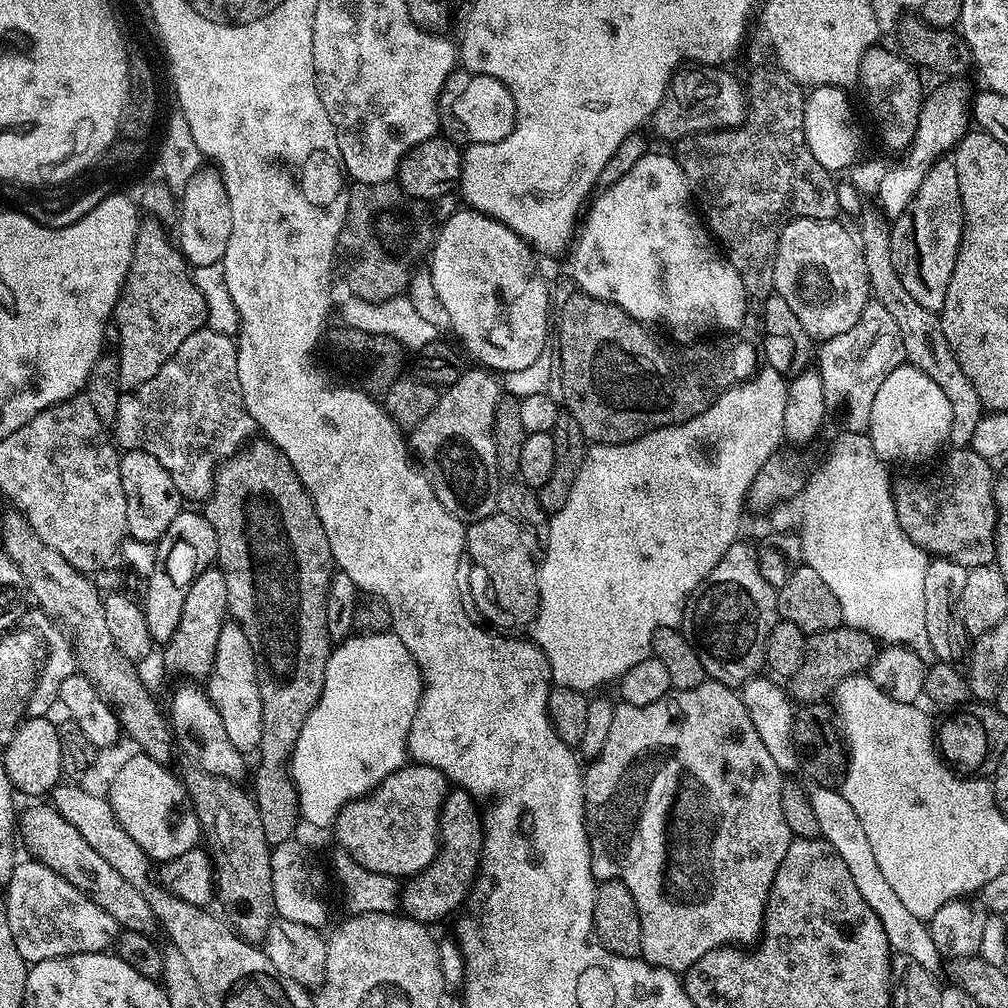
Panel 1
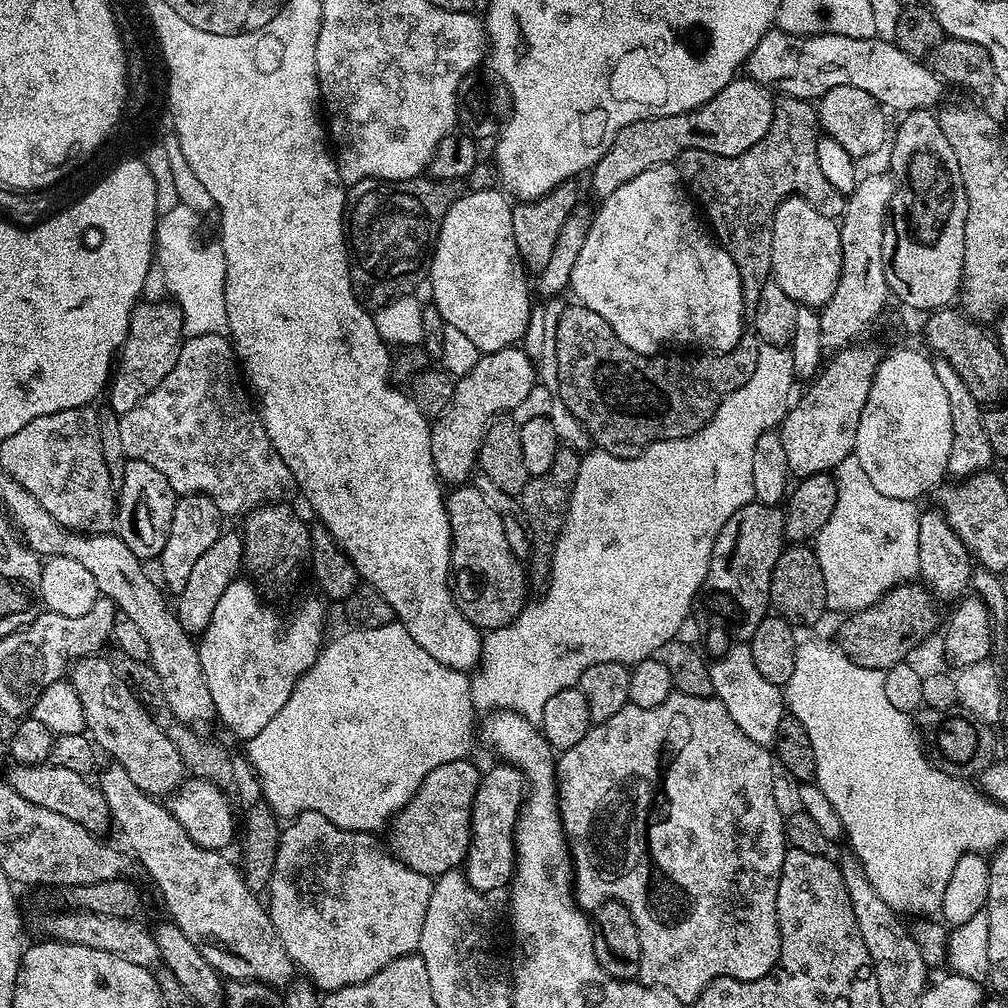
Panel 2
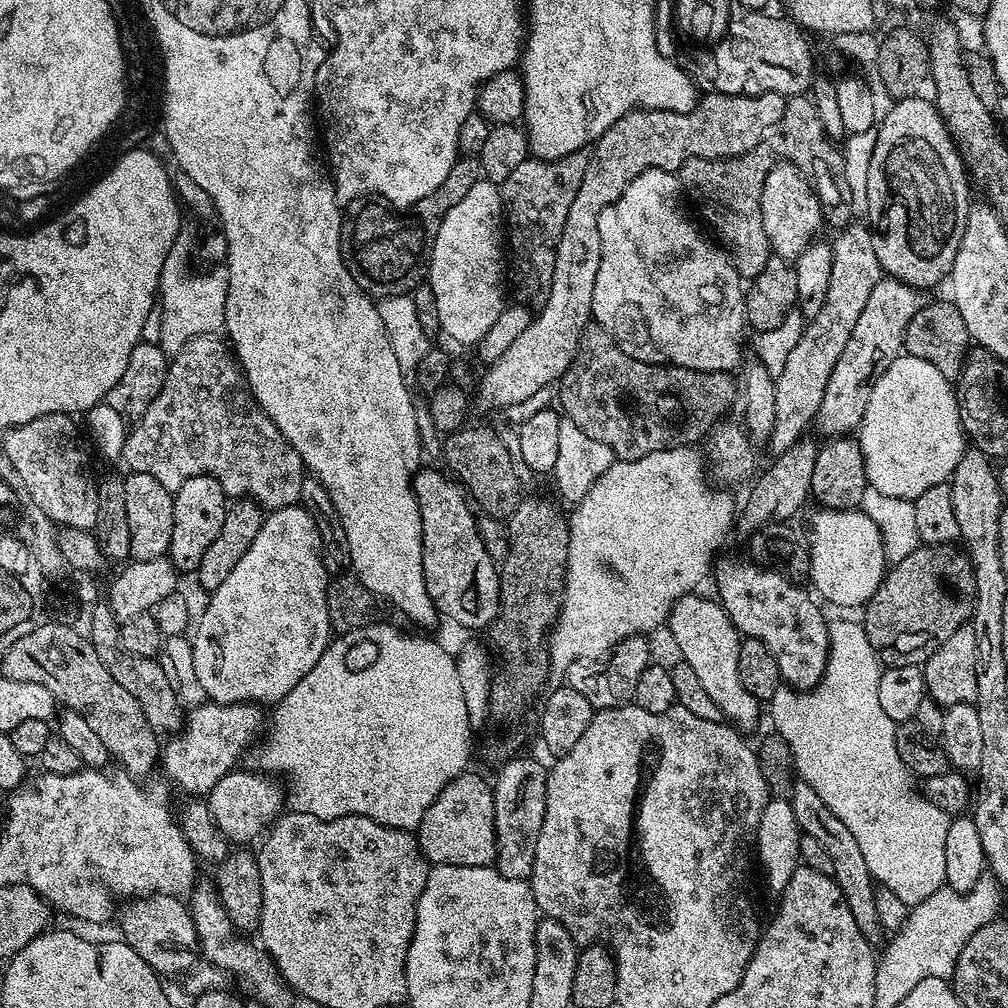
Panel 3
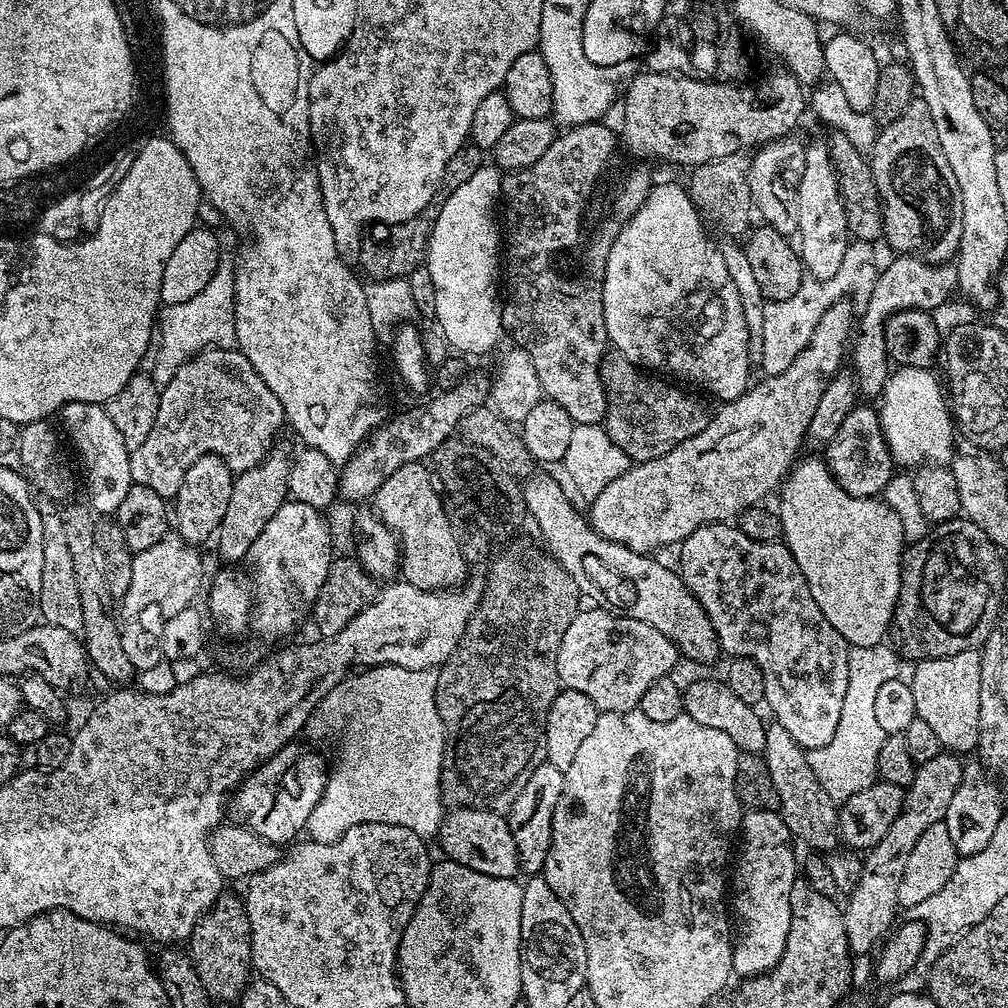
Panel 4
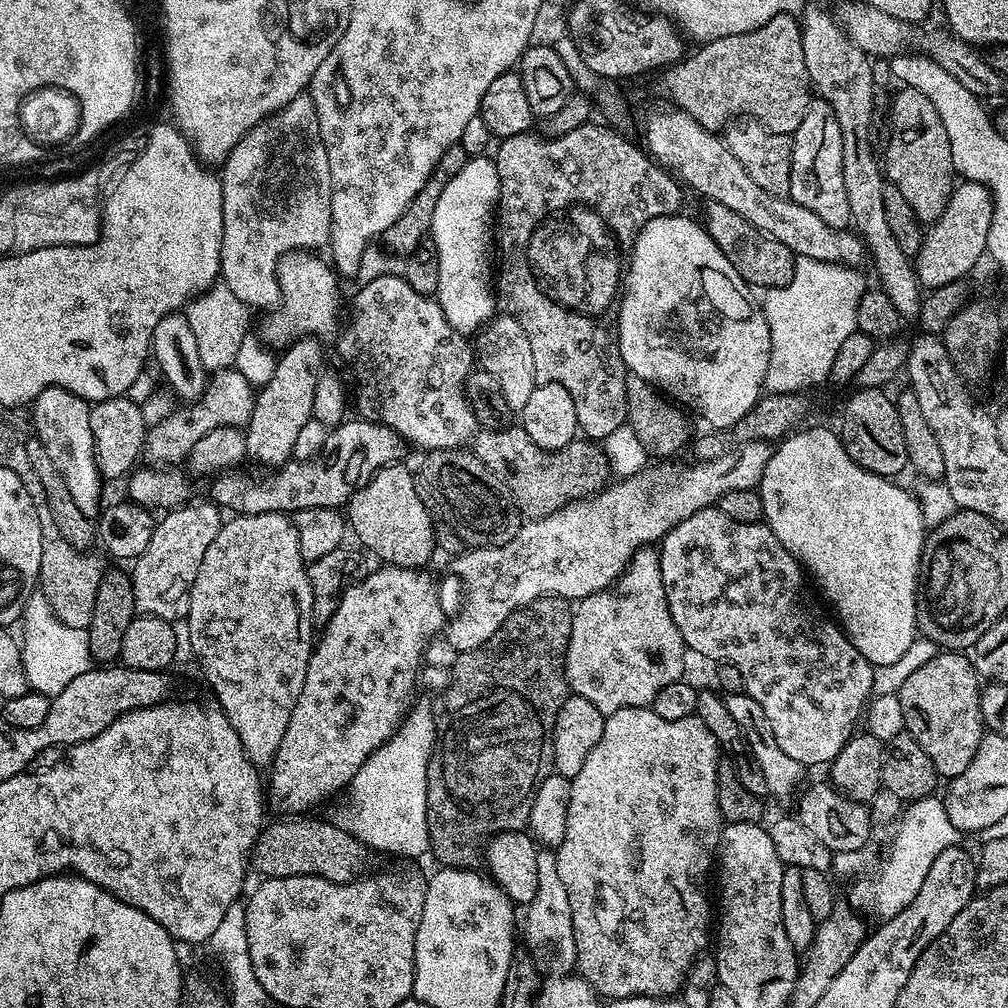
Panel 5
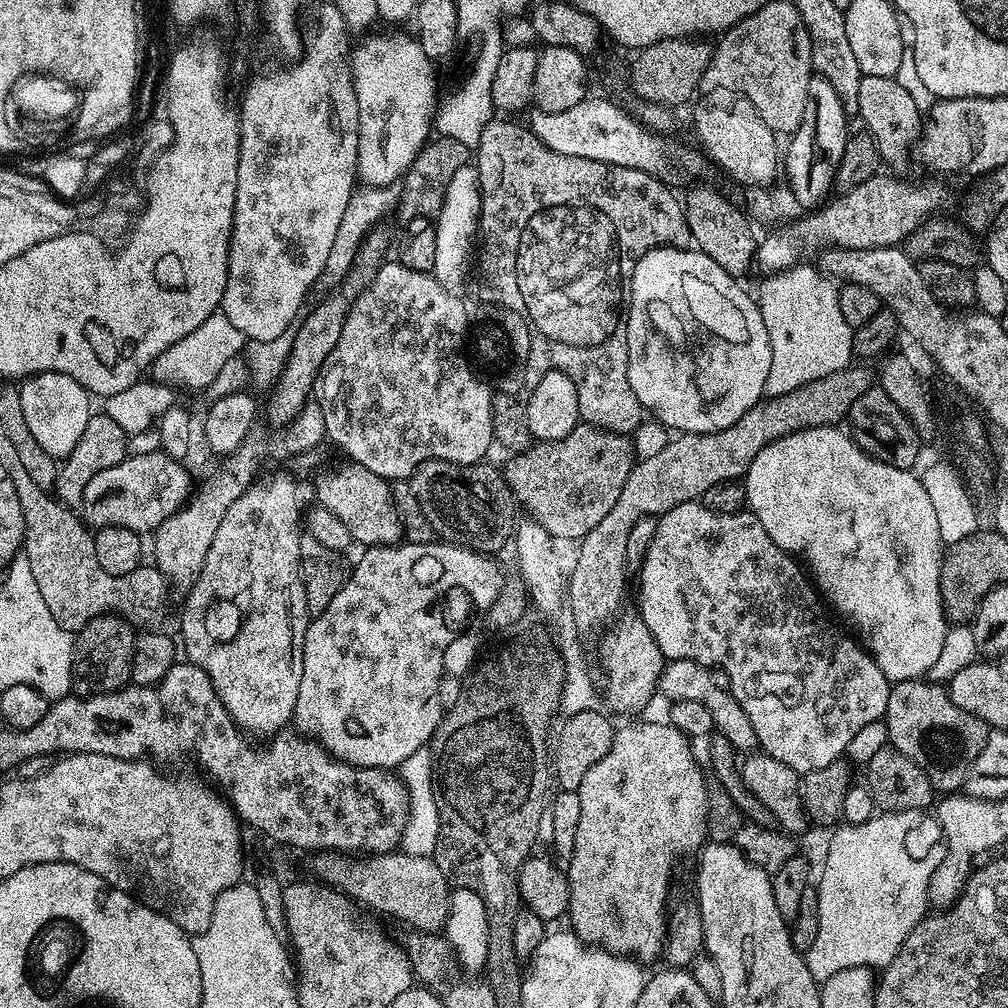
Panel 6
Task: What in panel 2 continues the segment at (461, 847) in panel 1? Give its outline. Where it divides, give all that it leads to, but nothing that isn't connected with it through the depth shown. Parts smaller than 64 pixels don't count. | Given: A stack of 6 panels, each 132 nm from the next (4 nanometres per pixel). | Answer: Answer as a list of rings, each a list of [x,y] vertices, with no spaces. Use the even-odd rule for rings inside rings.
[[[497,763],[497,768],[485,771],[472,803],[472,841],[462,871],[474,886],[485,894],[496,892],[511,881],[516,870],[516,823],[524,804],[526,785],[520,769],[514,764]]]

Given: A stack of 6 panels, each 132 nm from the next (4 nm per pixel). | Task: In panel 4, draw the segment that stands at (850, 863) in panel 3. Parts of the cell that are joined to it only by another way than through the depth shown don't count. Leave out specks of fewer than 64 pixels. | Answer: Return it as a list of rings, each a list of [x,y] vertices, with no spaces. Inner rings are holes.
[[[769,723],[766,727],[766,746],[763,753],[766,766],[770,770],[770,779],[774,781],[774,790],[778,790],[780,816],[796,840],[804,840],[810,847],[827,854],[838,844],[838,804],[822,790],[818,774],[810,770],[808,752],[780,724]]]

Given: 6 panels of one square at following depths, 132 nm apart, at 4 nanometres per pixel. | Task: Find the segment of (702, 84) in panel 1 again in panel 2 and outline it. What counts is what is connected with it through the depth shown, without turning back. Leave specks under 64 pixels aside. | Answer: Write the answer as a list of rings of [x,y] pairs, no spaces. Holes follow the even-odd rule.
[[[737,78],[717,96],[710,98],[710,102],[692,112],[634,122],[622,129],[610,150],[606,150],[606,154],[602,154],[600,161],[590,169],[592,188],[600,198],[614,194],[614,190],[630,182],[630,178],[638,178],[638,174],[661,164],[672,164],[691,148],[719,156],[742,154],[760,141],[766,130],[770,130],[775,109],[774,96],[768,88],[751,78]]]

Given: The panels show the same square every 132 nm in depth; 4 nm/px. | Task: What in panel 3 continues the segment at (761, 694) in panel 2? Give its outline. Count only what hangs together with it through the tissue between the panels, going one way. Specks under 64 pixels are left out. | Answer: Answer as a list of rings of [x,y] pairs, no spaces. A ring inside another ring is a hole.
[[[689,594],[683,596],[680,600],[676,601],[676,605],[672,608],[672,615],[668,617],[666,621],[666,628],[669,628],[672,631],[672,640],[676,643],[676,648],[680,651],[679,659],[683,661],[683,663],[688,664],[690,666],[690,670],[694,670],[694,675],[702,681],[702,687],[706,689],[706,694],[710,694],[710,698],[715,704],[718,705],[718,710],[720,711],[721,717],[727,723],[735,726],[741,733],[748,734],[748,731],[751,730],[752,727],[755,726],[756,723],[760,720],[760,708],[762,708],[761,701],[756,700],[754,698],[754,694],[750,694],[750,690],[746,690],[746,686],[742,686],[742,678],[738,674],[738,650],[740,649],[741,635],[740,631],[734,626],[734,622],[731,618],[726,614],[726,610],[723,606],[721,606],[715,599],[707,600],[704,596],[696,596],[700,594]]]

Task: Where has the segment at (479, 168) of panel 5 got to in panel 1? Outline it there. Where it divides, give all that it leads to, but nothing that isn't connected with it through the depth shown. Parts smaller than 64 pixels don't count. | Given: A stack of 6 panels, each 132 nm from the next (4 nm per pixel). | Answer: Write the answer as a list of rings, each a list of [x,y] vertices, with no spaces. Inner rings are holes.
[[[469,207],[459,210],[448,221],[441,223],[434,236],[434,243],[430,249],[430,261],[432,260],[430,271],[438,299],[442,302],[442,305],[446,306],[446,311],[450,314],[450,329],[453,333],[456,332],[457,338],[464,343],[465,349],[463,348],[463,351],[465,353],[468,351],[470,355],[476,356],[475,363],[477,365],[497,374],[525,369],[542,354],[548,344],[548,284],[540,277],[540,272],[536,269],[535,258],[537,259],[532,245],[527,244],[518,234],[514,234],[514,230],[510,230],[502,222],[498,222],[481,212],[476,212]]]

